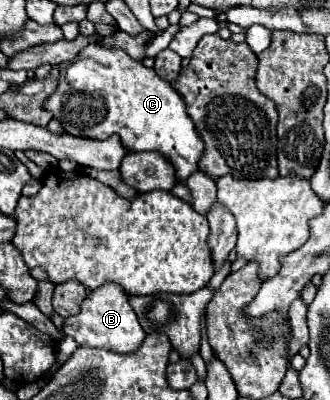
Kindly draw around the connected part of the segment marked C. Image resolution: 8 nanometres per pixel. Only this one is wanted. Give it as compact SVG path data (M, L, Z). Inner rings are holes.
M90 42L86 48L78 52L74 60L62 62L58 86L54 94L42 102L42 108L52 112L52 118L60 120L64 132L76 138L104 140L104 132L114 132L122 138L122 144L130 152L156 150L164 154L174 164L180 182L186 182L186 178L194 170L198 170L198 158L202 156L204 146L202 146L202 138L198 138L196 134L190 116L186 114L186 104L182 102L182 96L172 88L170 82L156 76L152 68L146 68L142 62L130 58L126 52L118 48L104 48L96 42Z

